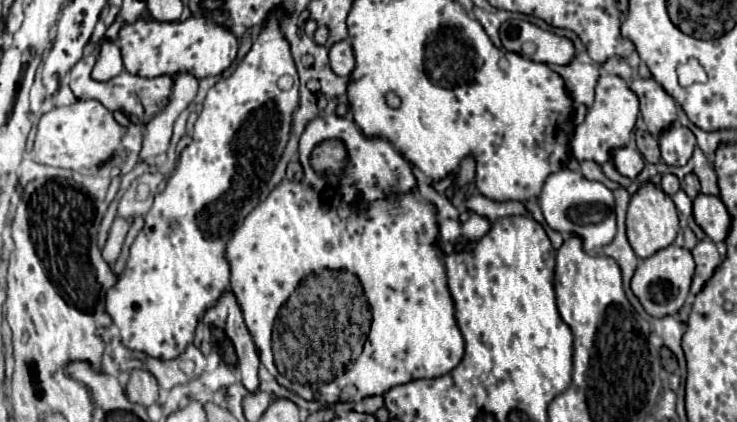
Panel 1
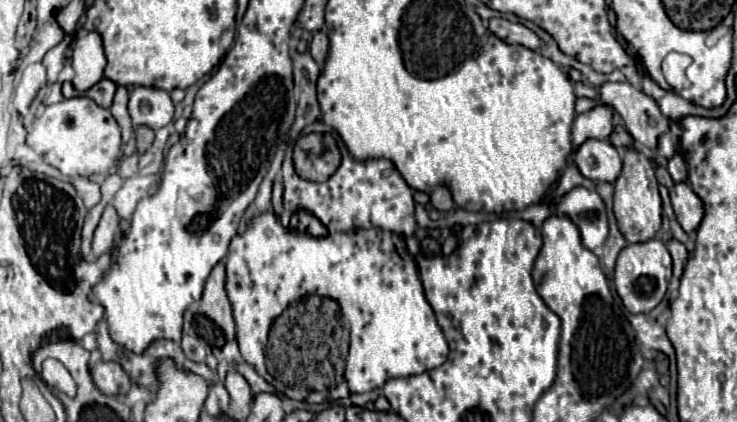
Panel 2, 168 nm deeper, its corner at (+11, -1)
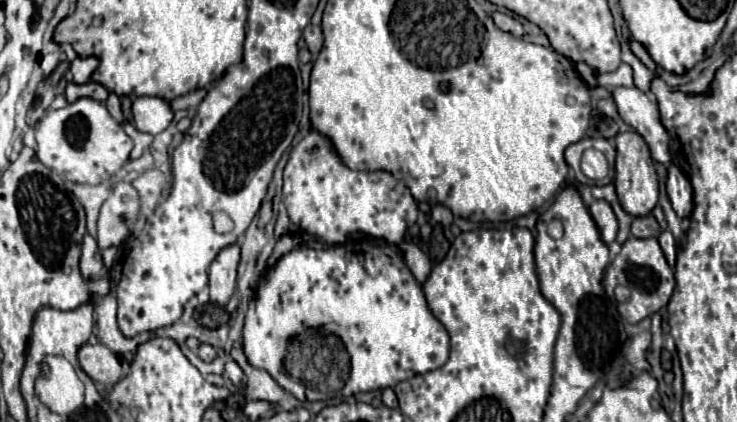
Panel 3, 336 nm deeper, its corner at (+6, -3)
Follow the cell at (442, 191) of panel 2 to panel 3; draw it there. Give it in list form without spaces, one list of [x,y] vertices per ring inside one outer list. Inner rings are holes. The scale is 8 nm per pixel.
[[[435,205],[435,207],[431,209],[431,217],[433,217],[435,221],[439,221],[439,223],[447,223],[447,225],[453,223],[453,213],[451,213],[447,207],[443,207],[443,205]]]

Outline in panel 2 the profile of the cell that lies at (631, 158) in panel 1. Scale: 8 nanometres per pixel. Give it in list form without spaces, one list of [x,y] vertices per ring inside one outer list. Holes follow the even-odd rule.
[[[586,141],[574,153],[574,161],[580,173],[592,181],[614,183],[622,173],[622,157],[610,141]]]

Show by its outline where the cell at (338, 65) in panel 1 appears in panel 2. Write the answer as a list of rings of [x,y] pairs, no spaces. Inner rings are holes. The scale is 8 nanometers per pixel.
[[[326,31],[314,33],[314,39],[312,39],[312,43],[310,43],[310,53],[312,53],[314,61],[316,61],[320,67],[324,67],[324,63],[326,63],[328,47],[330,47],[330,41],[328,41]]]

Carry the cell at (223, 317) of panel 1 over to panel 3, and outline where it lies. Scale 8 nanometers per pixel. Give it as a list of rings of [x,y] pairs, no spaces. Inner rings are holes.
[[[233,243],[225,247],[209,269],[209,289],[211,289],[211,301],[219,305],[227,305],[229,297],[235,289],[235,277],[237,277],[237,265],[239,265],[239,245]]]

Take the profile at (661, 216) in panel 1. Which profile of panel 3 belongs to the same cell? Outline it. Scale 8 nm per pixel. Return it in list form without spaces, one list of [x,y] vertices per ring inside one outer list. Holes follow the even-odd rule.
[[[623,131],[615,135],[615,149],[617,149],[617,163],[615,163],[615,189],[623,209],[633,215],[647,215],[659,197],[659,181],[655,173],[655,161],[649,155],[649,147],[643,137],[635,131]]]

